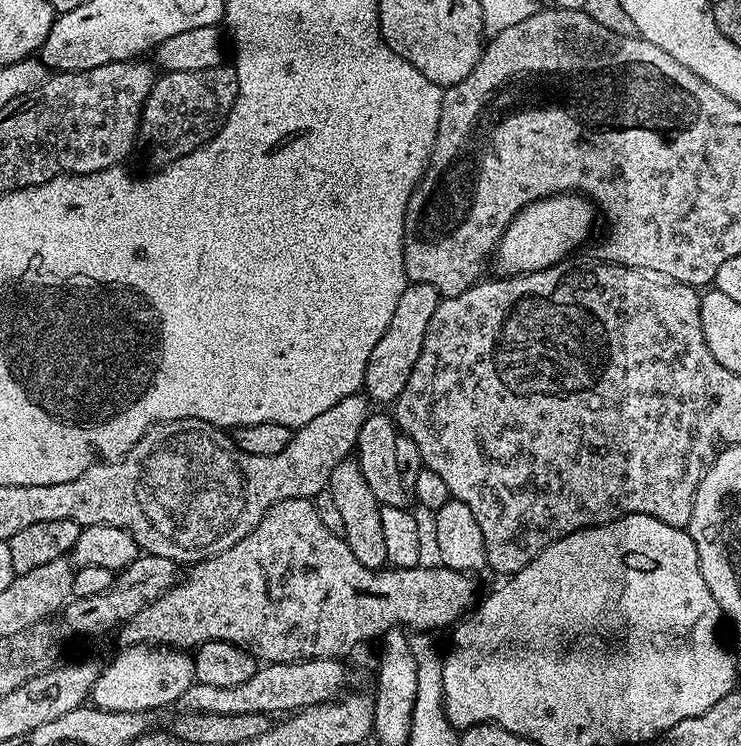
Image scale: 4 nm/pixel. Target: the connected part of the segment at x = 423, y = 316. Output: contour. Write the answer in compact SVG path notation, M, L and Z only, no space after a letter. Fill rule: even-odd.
M410 282L406 290L402 290L402 298L398 298L398 306L394 306L390 326L386 326L386 334L378 338L378 346L374 346L370 353L370 362L366 362L363 391L369 401L376 403L377 400L380 403L377 405L388 406L400 397L402 390L406 390L410 370L414 370L414 362L418 362L418 354L422 354L422 342L426 338L430 318L434 318L434 310L438 310L441 299L434 286Z

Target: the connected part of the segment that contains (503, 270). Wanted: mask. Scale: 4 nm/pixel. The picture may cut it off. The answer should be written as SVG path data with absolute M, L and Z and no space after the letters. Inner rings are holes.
M561 194L535 200L519 212L506 226L502 238L496 244L494 264L501 277L518 276L525 272L541 272L561 263L567 252L580 248L592 232L592 223L598 220L598 212L591 200L583 194Z

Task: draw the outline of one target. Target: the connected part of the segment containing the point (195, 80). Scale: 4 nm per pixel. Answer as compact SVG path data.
M227 63L206 70L164 72L157 75L156 83L153 84L144 103L136 135L136 148L144 155L145 162L150 166L149 169L165 168L170 162L190 154L196 148L201 148L206 141L213 140L216 137L216 131L226 122L239 89L240 77L236 75L235 67L229 66Z

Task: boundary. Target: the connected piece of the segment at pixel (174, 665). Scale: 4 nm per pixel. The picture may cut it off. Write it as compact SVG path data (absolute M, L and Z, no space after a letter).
M135 644L125 647L107 665L94 682L91 703L104 712L147 712L179 701L196 680L196 665L187 651L179 648Z

